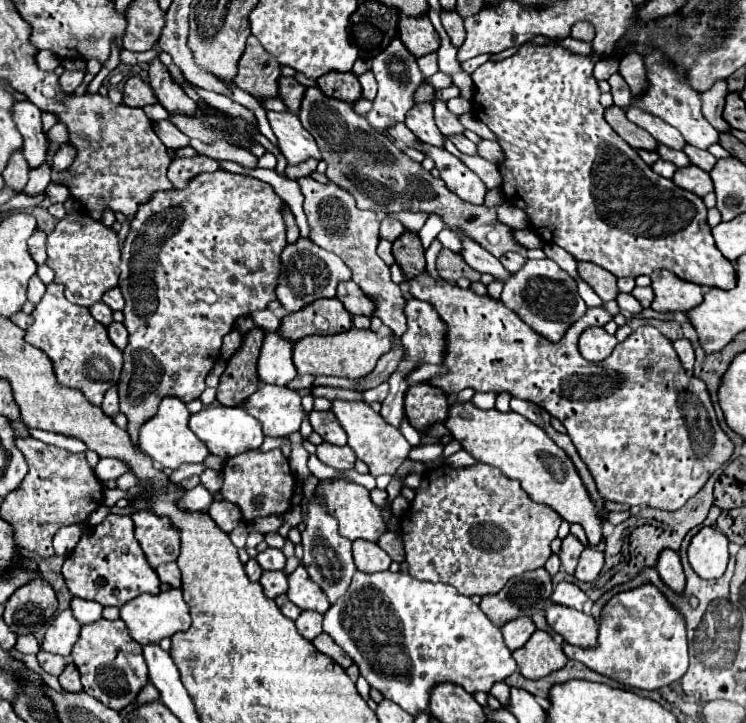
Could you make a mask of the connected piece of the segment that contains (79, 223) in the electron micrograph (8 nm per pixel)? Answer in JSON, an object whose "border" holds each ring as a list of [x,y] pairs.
{"border":[[[67,214],[47,238],[47,266],[55,272],[55,282],[65,286],[65,298],[79,306],[91,306],[101,300],[101,296],[117,286],[119,280],[119,258],[121,244],[113,228],[103,226],[93,218],[83,218],[83,214]]]}

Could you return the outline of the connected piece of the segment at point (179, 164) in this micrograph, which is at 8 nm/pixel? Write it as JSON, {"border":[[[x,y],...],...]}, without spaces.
{"border":[[[193,156],[193,158],[173,158],[167,178],[175,188],[183,188],[199,172],[215,172],[219,170],[219,162],[209,156]]]}

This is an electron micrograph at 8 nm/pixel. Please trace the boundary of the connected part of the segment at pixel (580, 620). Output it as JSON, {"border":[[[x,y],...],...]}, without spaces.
{"border":[[[551,600],[547,602],[545,616],[547,616],[547,624],[557,634],[561,634],[565,642],[575,644],[575,646],[595,646],[597,622],[593,616],[555,604]]]}

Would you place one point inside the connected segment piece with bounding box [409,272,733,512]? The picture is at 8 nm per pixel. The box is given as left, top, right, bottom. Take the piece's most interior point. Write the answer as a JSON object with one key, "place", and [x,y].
{"place":[652,439]}

